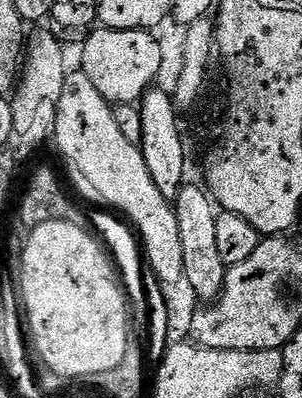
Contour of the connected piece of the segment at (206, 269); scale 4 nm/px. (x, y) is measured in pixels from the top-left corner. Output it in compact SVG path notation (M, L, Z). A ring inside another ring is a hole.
M184 184L172 204L176 215L176 227L180 227L180 247L184 250L182 276L192 283L199 302L213 303L222 294L228 266L224 259L220 259L220 251L216 248L216 219L219 210L209 192L201 184L198 185Z

